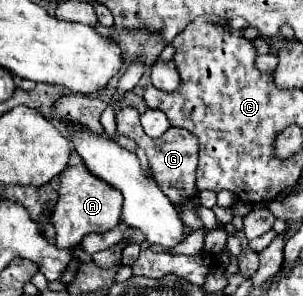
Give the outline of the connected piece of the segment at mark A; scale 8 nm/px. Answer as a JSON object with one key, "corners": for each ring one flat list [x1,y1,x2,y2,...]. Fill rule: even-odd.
{"corners":[[77,161,59,175,59,199,51,215,51,223,57,231,55,245,59,249,73,249,83,241,83,237,91,233,105,233,113,229,119,219,121,191,113,191,113,187,109,187,109,183,105,183,103,179,93,179,93,175,85,171,85,163]]}

